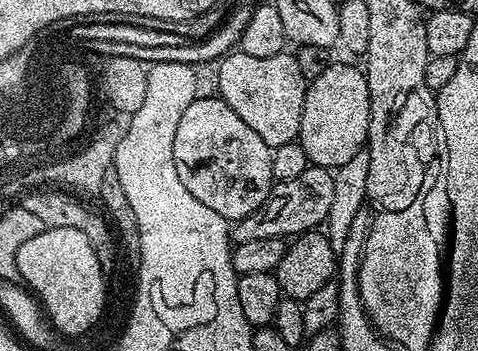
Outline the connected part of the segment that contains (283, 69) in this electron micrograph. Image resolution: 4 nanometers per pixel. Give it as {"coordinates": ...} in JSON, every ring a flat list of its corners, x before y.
{"coordinates":[[235,49,223,55,217,66,218,98,224,99,229,109,233,109,233,113,237,113,237,117,241,117,241,121,245,121,245,125,265,141,265,145,274,149,298,140,309,81,301,73,294,54,249,57,249,53]]}

